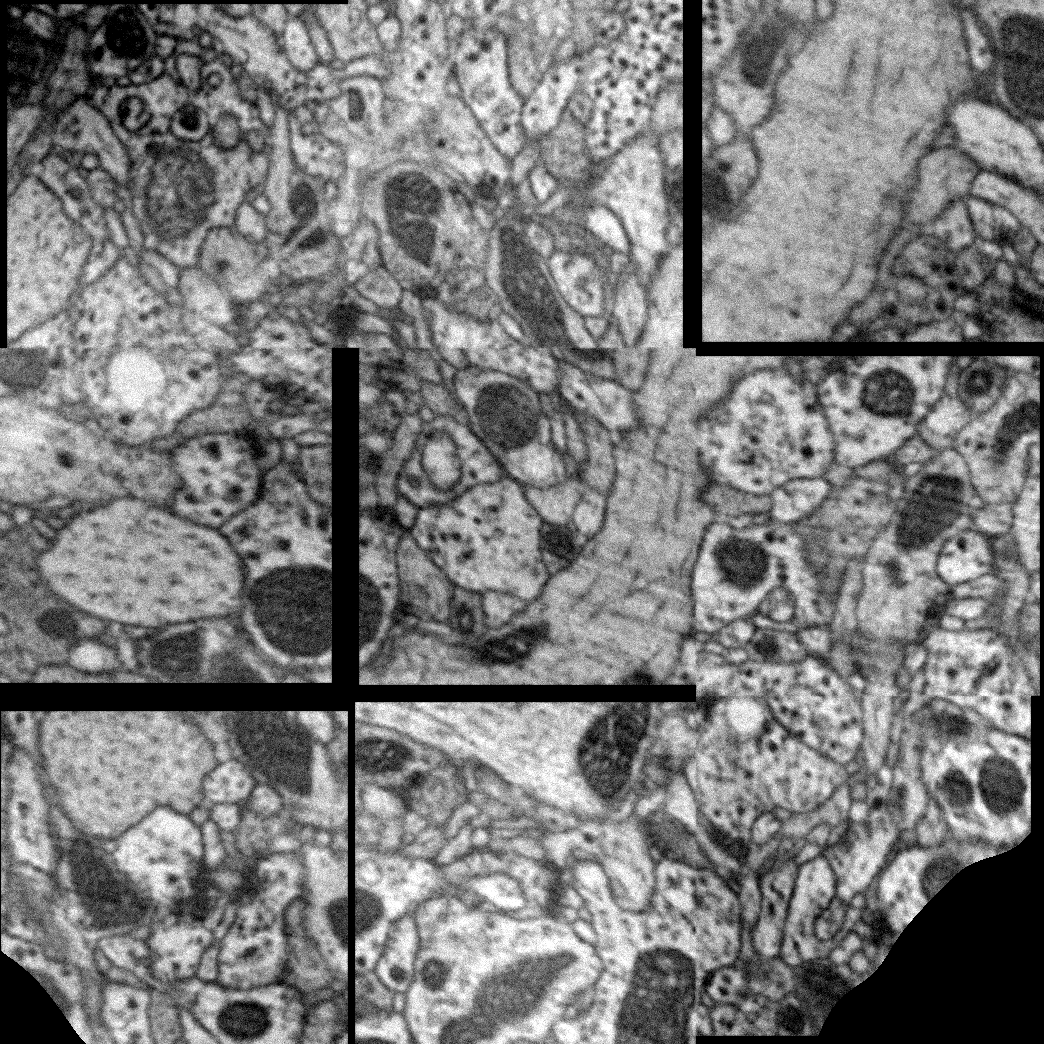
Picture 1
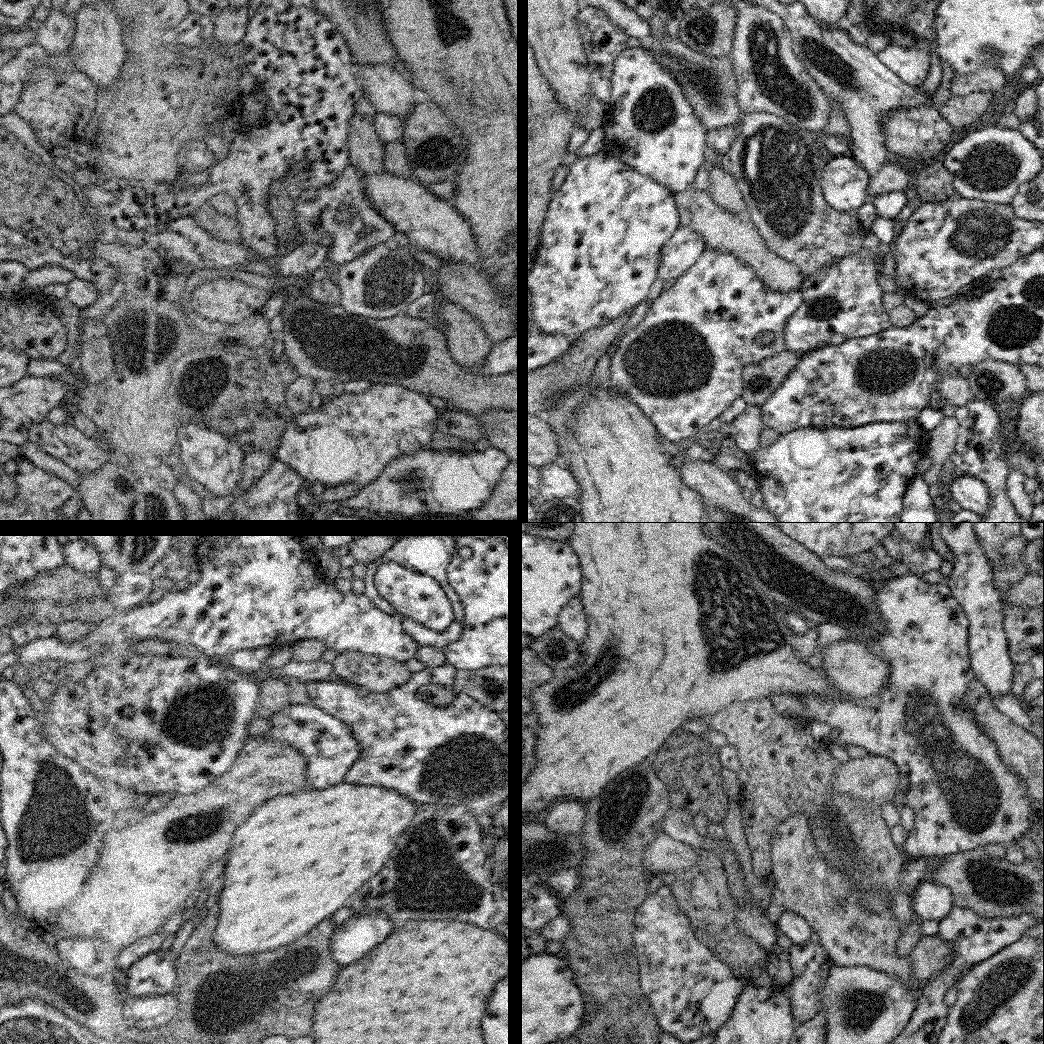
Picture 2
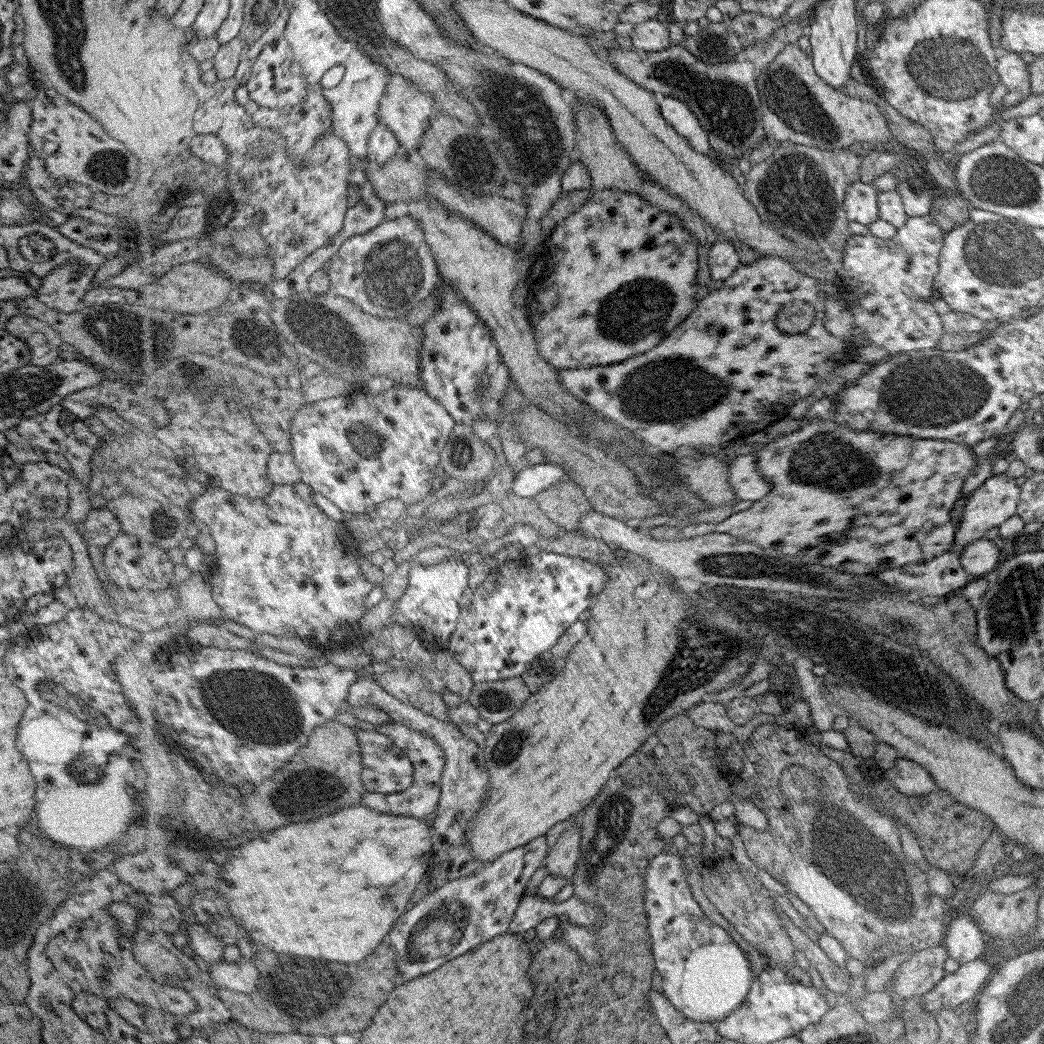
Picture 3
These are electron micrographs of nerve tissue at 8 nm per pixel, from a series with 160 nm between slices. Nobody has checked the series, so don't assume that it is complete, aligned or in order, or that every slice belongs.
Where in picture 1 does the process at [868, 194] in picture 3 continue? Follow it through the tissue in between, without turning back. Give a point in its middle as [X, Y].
[964, 557]

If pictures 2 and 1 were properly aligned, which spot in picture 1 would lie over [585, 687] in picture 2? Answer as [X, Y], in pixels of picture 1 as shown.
[449, 652]

